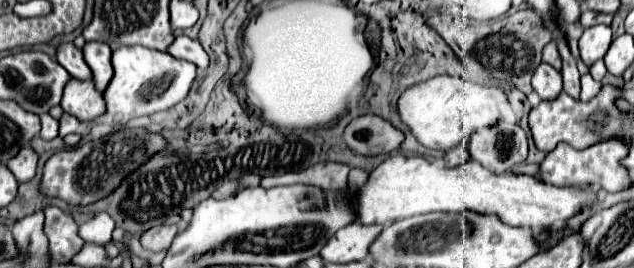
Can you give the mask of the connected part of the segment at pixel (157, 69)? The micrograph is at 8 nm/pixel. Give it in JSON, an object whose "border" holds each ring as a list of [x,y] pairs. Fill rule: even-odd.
{"border":[[[119,47],[117,51],[113,51],[111,63],[113,63],[113,79],[109,81],[109,87],[105,87],[103,91],[103,99],[107,103],[105,115],[101,115],[101,119],[93,119],[93,123],[81,123],[79,119],[73,119],[73,115],[63,113],[59,119],[59,137],[65,137],[69,133],[87,137],[95,127],[115,127],[115,125],[125,125],[129,119],[135,117],[149,117],[161,109],[167,109],[183,101],[195,79],[193,63],[173,59],[171,55],[153,51],[149,47]],[[169,87],[173,87],[171,95],[167,95]],[[163,91],[165,97],[161,97]]]}

